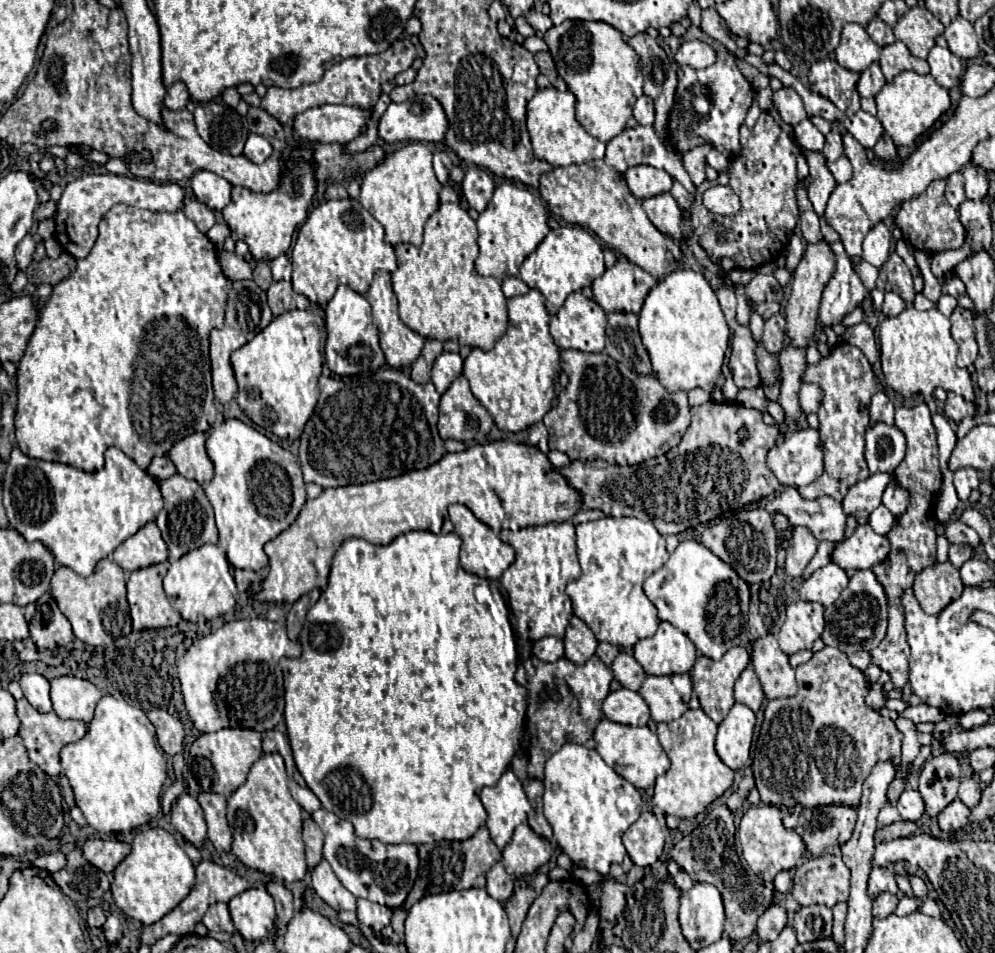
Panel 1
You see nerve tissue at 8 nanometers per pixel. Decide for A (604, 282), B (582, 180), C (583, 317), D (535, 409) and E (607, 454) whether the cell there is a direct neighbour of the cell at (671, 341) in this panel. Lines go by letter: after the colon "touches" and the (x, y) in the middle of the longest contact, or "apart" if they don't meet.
A: touches (645, 297)
B: touches (669, 274)
C: apart
D: apart
E: touches (665, 387)

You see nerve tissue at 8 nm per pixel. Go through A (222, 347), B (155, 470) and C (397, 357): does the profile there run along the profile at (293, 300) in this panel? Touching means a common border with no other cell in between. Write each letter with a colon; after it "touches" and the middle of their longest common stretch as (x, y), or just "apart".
A: touches (268, 305)
B: apart
C: apart

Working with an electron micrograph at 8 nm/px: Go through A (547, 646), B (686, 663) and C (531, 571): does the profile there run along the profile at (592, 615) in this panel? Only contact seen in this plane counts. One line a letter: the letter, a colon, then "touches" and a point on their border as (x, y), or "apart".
A: apart
B: touches (645, 637)
C: touches (578, 577)

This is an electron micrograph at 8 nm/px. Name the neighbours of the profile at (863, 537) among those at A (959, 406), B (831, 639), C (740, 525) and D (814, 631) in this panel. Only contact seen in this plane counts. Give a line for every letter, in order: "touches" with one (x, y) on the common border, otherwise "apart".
A: apart
B: touches (861, 569)
C: apart
D: apart

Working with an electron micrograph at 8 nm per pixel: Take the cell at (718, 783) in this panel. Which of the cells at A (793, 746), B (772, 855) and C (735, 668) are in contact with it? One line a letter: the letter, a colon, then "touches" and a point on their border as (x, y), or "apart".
A: apart
B: apart
C: touches (708, 716)

